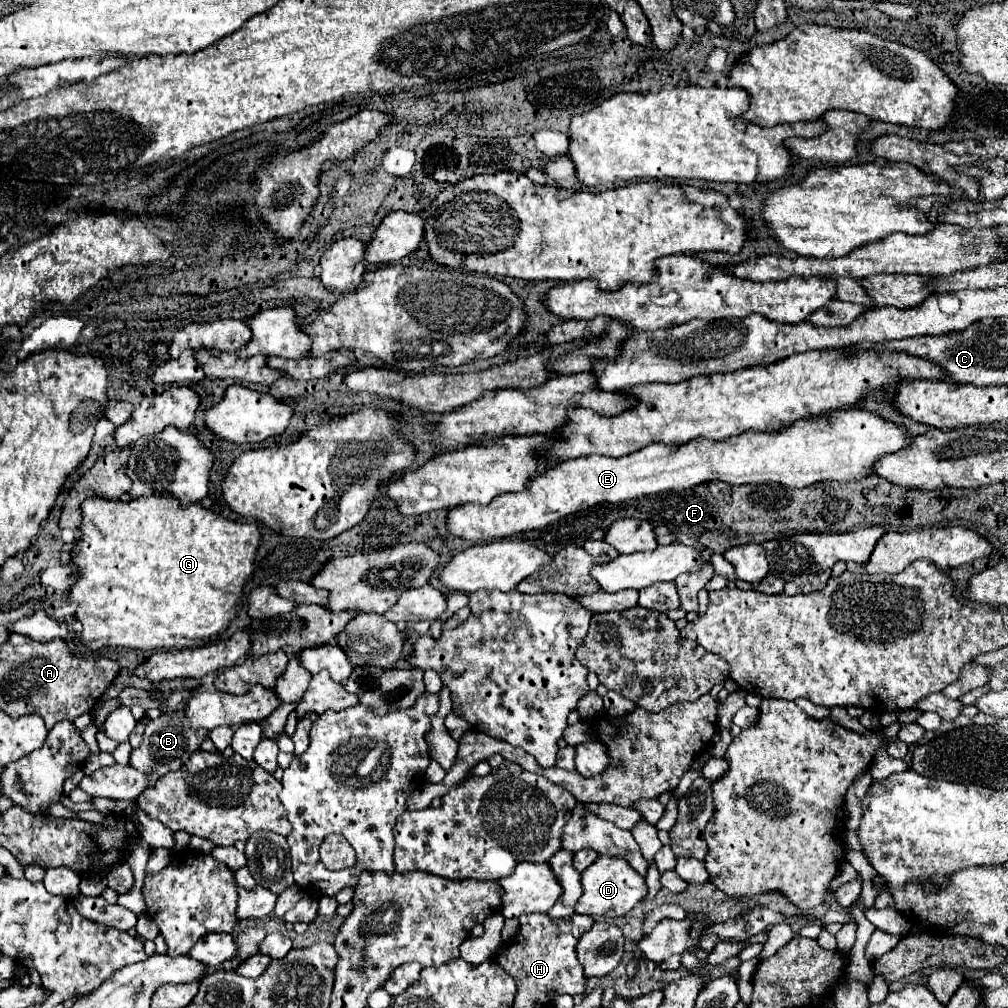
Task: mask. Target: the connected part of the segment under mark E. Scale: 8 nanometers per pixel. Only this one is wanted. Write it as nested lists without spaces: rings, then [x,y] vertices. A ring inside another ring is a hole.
[[[840,410],[832,412],[832,416],[822,416],[820,420],[796,420],[792,428],[784,428],[784,432],[742,432],[738,436],[730,436],[724,440],[708,440],[708,438],[694,438],[680,446],[668,446],[652,442],[646,448],[632,452],[622,458],[608,458],[608,456],[580,456],[572,460],[564,460],[558,464],[552,464],[544,476],[536,476],[536,480],[528,480],[526,488],[522,492],[506,492],[504,496],[496,496],[488,506],[480,504],[462,504],[448,510],[446,526],[452,536],[464,538],[468,542],[488,542],[492,538],[506,538],[520,532],[544,528],[546,524],[552,524],[560,520],[562,516],[586,510],[590,506],[602,504],[602,502],[624,502],[624,500],[636,500],[642,496],[662,494],[668,490],[686,490],[696,484],[722,480],[726,484],[766,484],[766,482],[778,482],[790,488],[806,488],[810,484],[822,482],[822,480],[858,480],[872,474],[874,462],[890,452],[898,452],[900,448],[908,446],[912,442],[912,436],[876,414],[862,412],[862,410]]]

